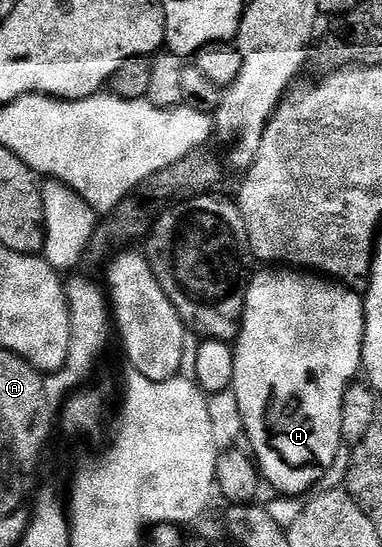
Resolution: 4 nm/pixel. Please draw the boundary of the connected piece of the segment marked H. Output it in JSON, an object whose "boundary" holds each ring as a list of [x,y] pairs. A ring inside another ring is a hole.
{"boundary":[[[264,267],[261,273],[253,272],[244,296],[244,318],[240,324],[240,336],[234,342],[234,379],[232,393],[238,399],[242,411],[242,423],[246,441],[252,444],[251,456],[254,458],[265,482],[268,481],[280,495],[304,495],[315,490],[334,463],[342,442],[342,399],[348,386],[357,380],[362,369],[362,347],[364,346],[364,297],[355,289],[329,280],[311,271],[301,271],[295,267]]]}

